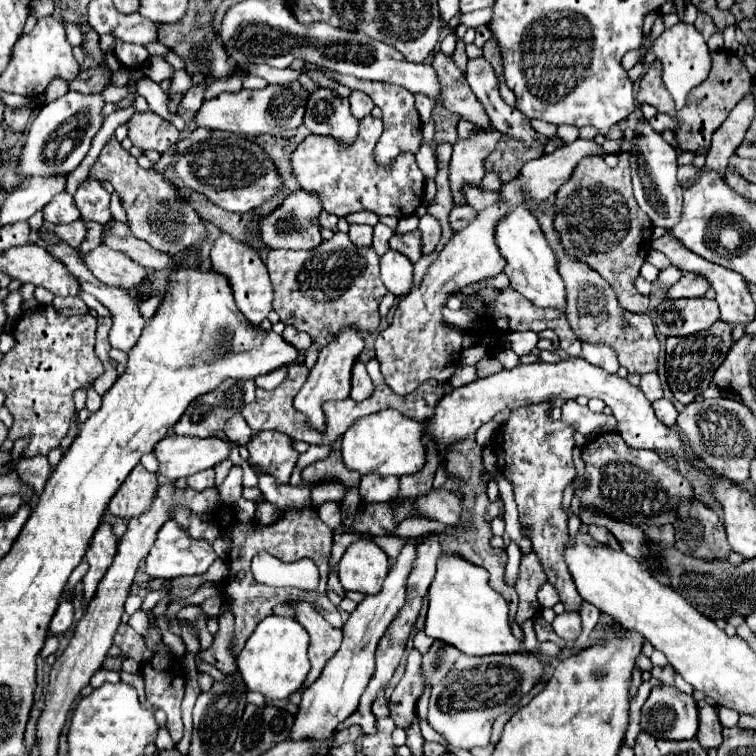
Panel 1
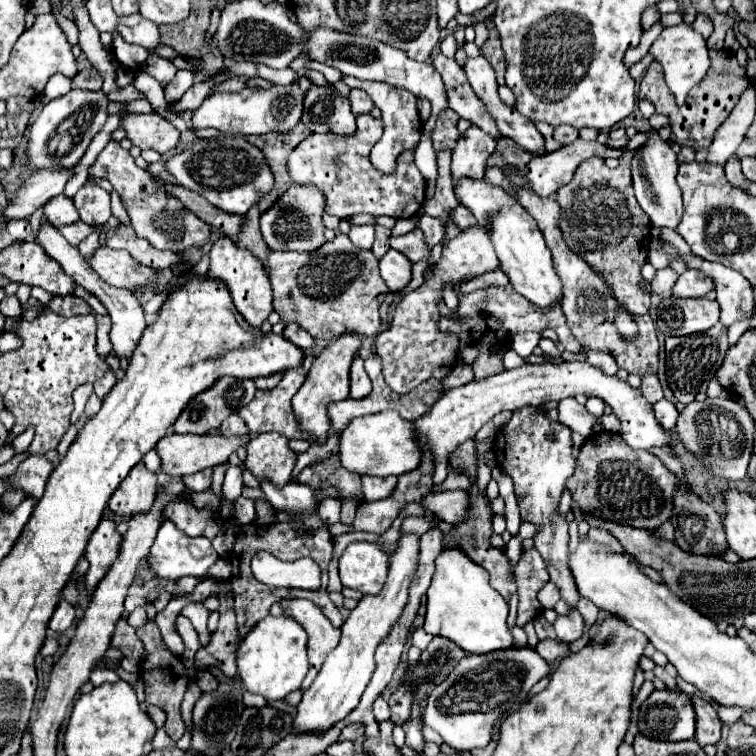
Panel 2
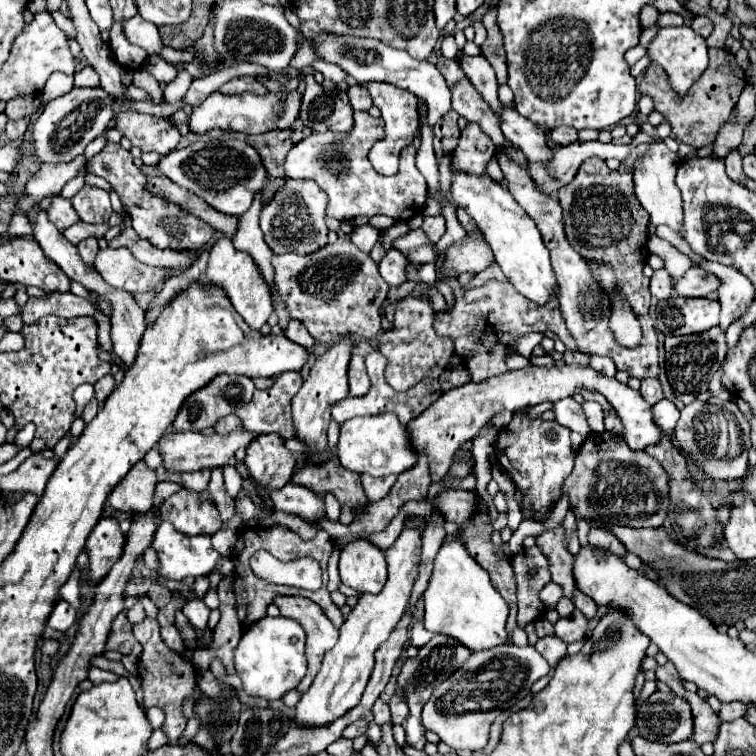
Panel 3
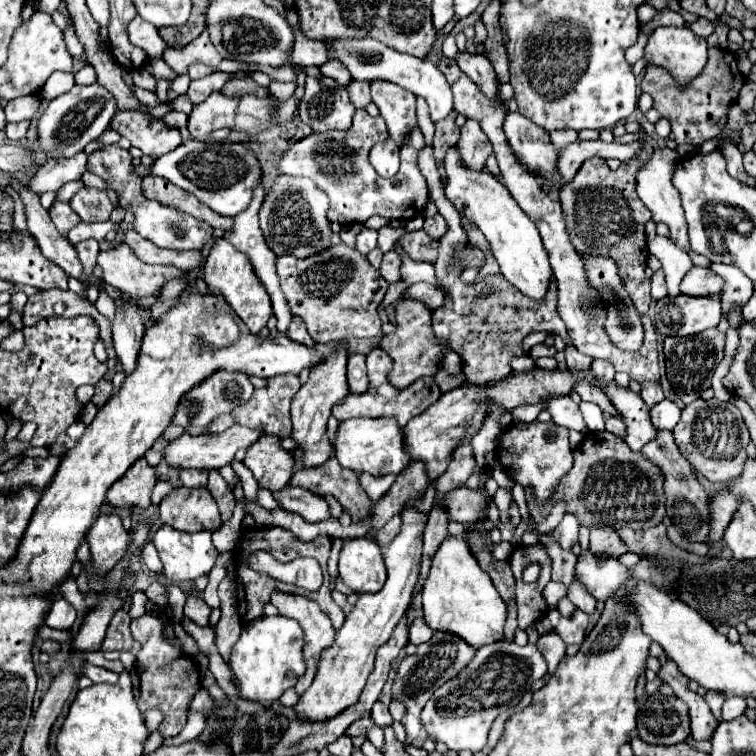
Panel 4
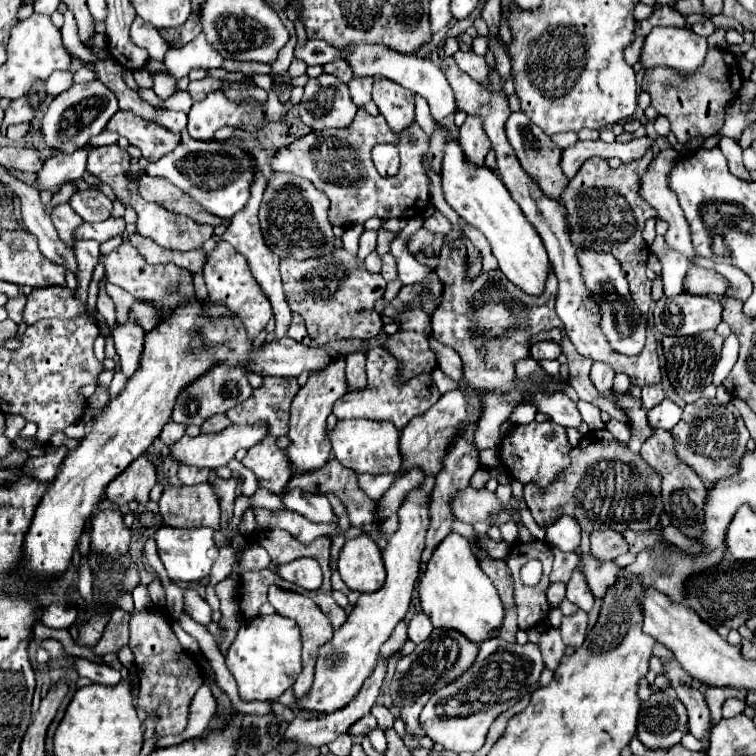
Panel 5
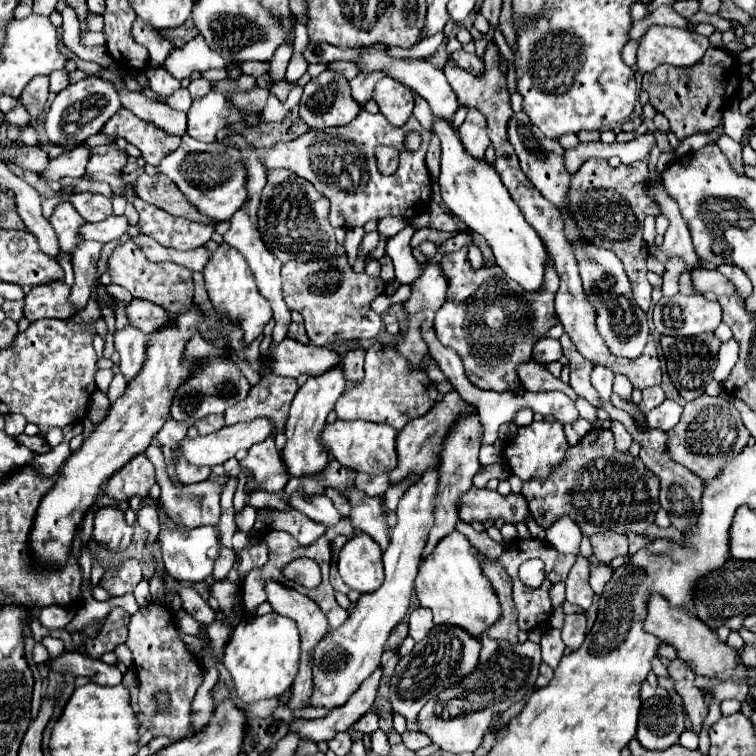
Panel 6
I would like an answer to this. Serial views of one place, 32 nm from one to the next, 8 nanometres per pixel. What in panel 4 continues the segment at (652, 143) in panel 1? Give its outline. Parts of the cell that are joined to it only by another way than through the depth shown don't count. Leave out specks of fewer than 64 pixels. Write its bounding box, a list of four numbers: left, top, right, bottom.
[638,148,690,252]

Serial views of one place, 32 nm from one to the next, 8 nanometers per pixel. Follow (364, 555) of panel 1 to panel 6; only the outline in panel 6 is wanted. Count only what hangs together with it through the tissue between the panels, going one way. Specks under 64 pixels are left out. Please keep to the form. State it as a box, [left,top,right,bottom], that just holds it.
[338,532,384,592]

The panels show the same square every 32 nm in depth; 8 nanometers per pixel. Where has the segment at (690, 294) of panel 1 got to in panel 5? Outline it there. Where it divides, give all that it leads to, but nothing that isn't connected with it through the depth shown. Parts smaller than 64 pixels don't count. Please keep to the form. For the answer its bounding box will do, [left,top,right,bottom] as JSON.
[684,266,730,296]

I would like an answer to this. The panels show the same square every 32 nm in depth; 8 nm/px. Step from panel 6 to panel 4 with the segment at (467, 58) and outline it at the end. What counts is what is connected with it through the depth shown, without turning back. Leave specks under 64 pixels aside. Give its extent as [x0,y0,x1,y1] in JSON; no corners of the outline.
[456,52,498,98]

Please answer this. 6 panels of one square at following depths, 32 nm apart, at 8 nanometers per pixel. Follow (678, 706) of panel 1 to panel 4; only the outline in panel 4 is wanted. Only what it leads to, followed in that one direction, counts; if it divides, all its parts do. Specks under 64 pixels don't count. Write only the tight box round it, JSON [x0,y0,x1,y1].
[638,696,688,746]

